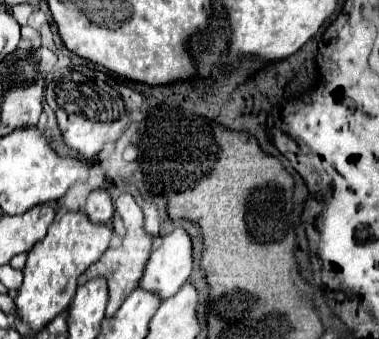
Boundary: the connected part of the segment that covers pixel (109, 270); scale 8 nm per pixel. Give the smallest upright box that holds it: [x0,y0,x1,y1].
[78,193,153,317]

